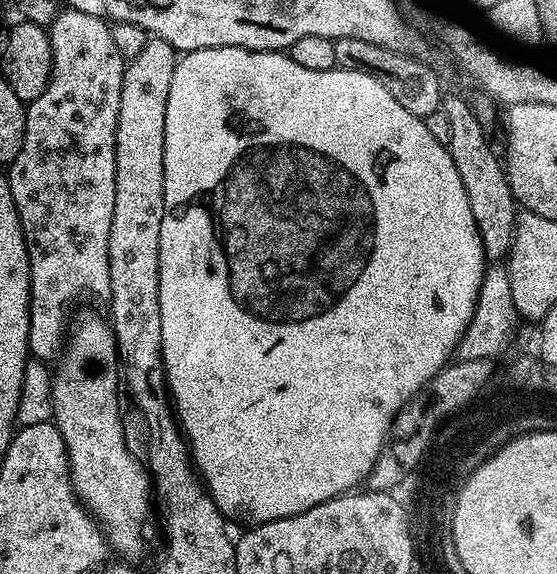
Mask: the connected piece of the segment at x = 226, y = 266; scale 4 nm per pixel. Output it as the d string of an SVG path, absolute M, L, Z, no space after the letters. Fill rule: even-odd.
M209 48L185 53L175 63L172 74L172 90L168 90L168 114L164 114L164 222L160 222L160 330L162 331L162 364L166 368L166 386L172 401L173 411L180 425L183 437L188 441L191 461L227 521L234 520L241 526L267 524L280 518L304 514L320 502L328 502L337 496L347 495L367 479L374 468L376 458L382 452L390 435L390 426L404 405L415 399L429 385L431 378L438 375L455 355L462 335L474 313L482 273L488 261L482 250L482 239L476 230L476 218L472 218L472 206L468 206L468 194L464 194L464 182L456 174L456 166L446 145L436 142L428 134L425 119L408 114L388 90L376 78L360 74L356 70L332 67L328 70L307 70L292 62L285 52L253 52L247 48Z

